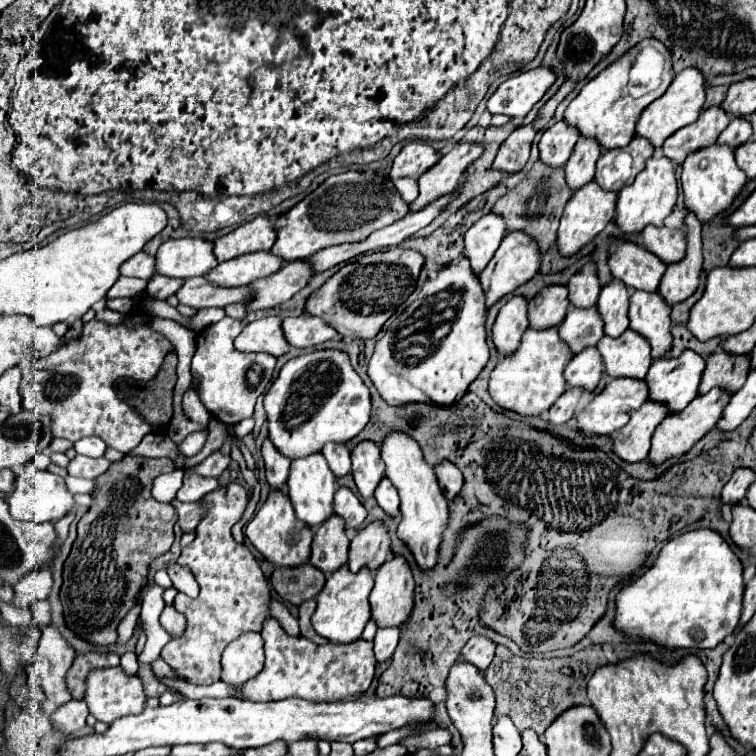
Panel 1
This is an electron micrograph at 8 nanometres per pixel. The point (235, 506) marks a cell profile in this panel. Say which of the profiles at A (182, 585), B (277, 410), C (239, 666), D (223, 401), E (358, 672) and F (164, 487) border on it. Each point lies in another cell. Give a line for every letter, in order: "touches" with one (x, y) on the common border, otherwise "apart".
A: touches (194, 578)
B: apart
C: touches (226, 647)
D: apart
E: touches (264, 623)
F: apart

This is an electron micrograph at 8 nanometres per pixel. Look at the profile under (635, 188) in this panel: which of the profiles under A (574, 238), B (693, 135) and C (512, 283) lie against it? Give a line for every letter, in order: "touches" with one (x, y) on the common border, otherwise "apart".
A: touches (614, 206)
B: touches (668, 158)
C: apart

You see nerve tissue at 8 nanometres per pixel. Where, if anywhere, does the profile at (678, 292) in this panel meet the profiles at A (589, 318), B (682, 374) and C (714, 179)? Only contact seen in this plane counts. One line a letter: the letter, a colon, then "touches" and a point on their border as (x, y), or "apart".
A: apart
B: apart
C: touches (695, 216)

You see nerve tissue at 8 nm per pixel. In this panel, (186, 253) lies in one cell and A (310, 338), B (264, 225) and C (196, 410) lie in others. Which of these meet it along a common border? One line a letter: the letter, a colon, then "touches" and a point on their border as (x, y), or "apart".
A: apart
B: touches (214, 253)
C: apart

